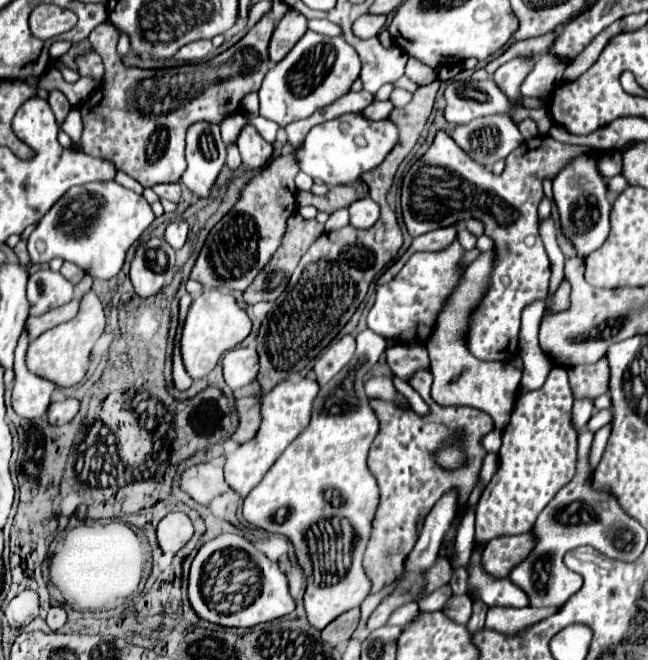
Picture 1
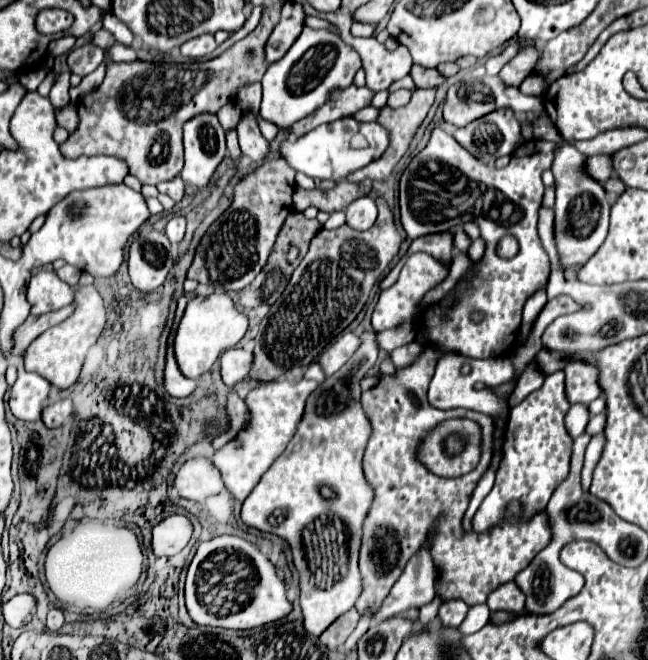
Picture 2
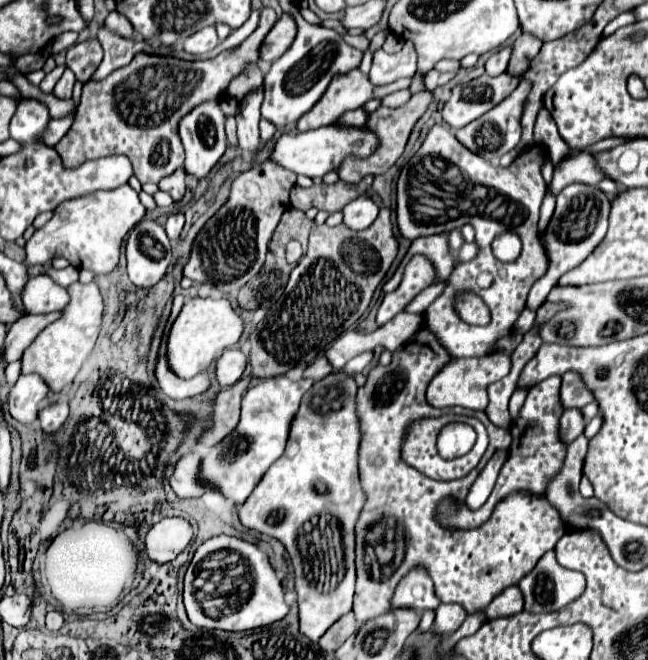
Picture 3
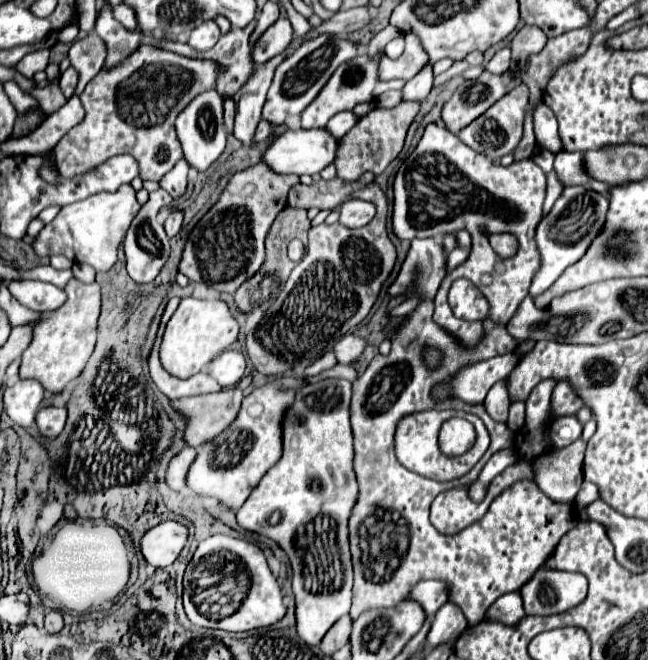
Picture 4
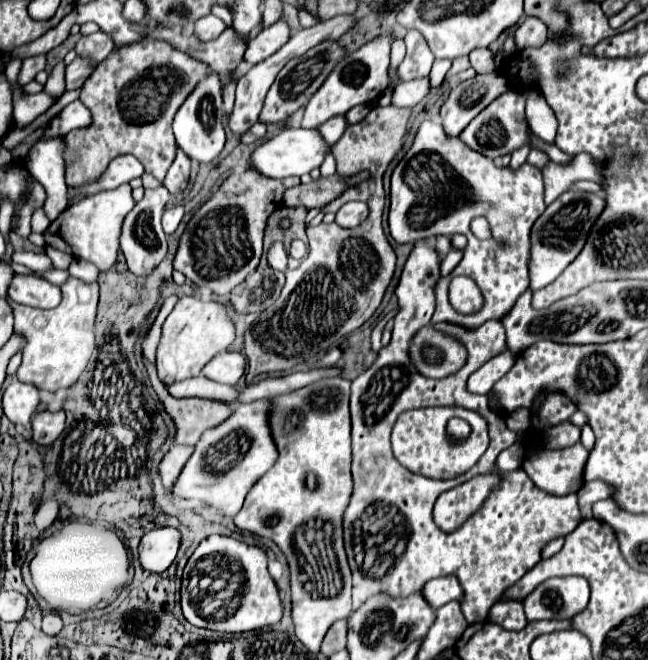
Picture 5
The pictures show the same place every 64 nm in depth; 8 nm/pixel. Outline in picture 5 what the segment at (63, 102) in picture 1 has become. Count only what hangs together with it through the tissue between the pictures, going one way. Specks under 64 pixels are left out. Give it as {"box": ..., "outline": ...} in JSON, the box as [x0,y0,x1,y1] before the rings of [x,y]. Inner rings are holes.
{"box":[66,58,92,92],"outline":[[[76,58],[68,68],[66,68],[66,92],[80,88],[86,78],[92,74],[92,66],[84,58]]]}

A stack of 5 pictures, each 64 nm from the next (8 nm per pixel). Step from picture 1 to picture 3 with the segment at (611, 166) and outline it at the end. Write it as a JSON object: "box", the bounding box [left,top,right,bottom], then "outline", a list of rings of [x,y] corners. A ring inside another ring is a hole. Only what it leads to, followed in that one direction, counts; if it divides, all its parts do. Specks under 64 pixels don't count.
{"box":[548,152,604,194],"outline":[[[576,152],[572,158],[566,158],[564,164],[556,166],[556,180],[548,186],[548,192],[558,194],[570,182],[582,182],[598,186],[604,180],[602,168],[596,164],[596,158],[586,152]]]}

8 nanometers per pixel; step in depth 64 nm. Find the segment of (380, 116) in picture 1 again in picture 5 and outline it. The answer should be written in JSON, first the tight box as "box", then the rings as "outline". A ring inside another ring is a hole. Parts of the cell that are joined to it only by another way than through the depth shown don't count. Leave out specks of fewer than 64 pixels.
{"box":[318,116,348,144],"outline":[[[332,116],[328,122],[324,122],[318,130],[324,136],[324,140],[328,140],[328,144],[336,144],[340,140],[340,136],[344,134],[344,130],[348,128],[346,116]]]}

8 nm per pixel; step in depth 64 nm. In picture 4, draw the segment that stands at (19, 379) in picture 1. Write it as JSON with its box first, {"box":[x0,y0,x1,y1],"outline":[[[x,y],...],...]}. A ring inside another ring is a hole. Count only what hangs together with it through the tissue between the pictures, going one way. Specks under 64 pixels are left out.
{"box":[4,380,44,428],"outline":[[[18,380],[4,392],[4,408],[14,424],[30,428],[40,410],[44,388],[38,380]]]}

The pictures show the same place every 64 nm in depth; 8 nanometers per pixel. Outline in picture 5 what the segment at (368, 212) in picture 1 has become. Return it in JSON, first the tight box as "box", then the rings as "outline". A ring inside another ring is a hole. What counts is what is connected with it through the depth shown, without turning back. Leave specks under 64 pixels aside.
{"box":[336,202,370,228],"outline":[[[348,202],[338,210],[336,222],[342,228],[354,228],[354,226],[360,226],[368,218],[368,214],[370,214],[370,208],[364,202]]]}

